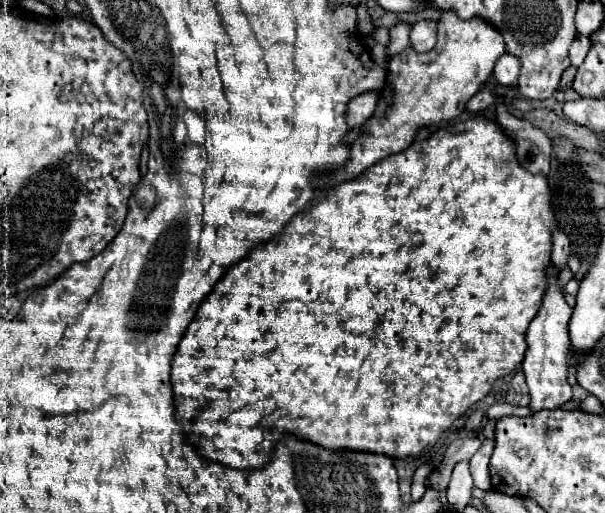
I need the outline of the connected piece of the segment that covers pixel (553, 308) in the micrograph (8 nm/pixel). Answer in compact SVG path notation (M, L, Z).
M551 263L549 271L547 271L547 287L545 287L545 295L543 295L543 305L537 313L537 317L531 321L529 329L527 329L527 351L525 351L525 359L523 359L523 373L531 391L531 403L529 407L533 409L533 413L541 411L541 409L557 409L563 403L567 403L571 399L571 385L567 383L567 367L569 367L569 319L571 319L571 307L565 303L563 295L565 289L559 285L557 281L559 269L555 267L555 263Z

